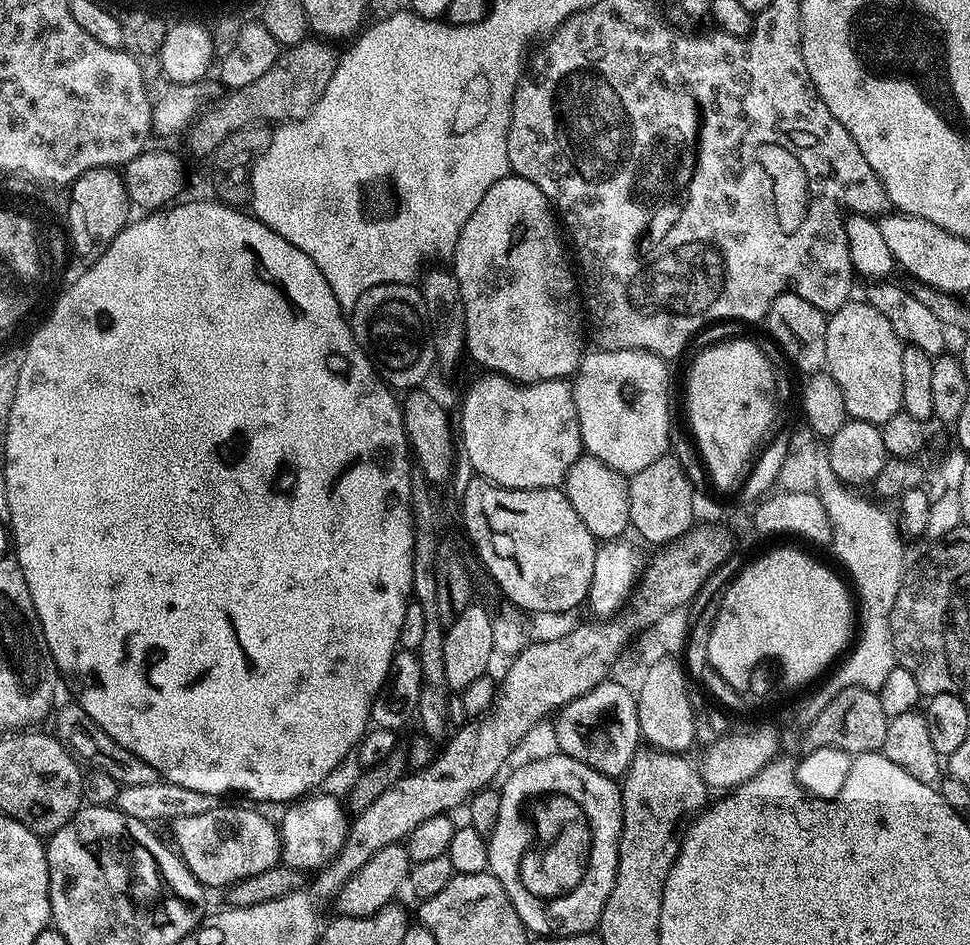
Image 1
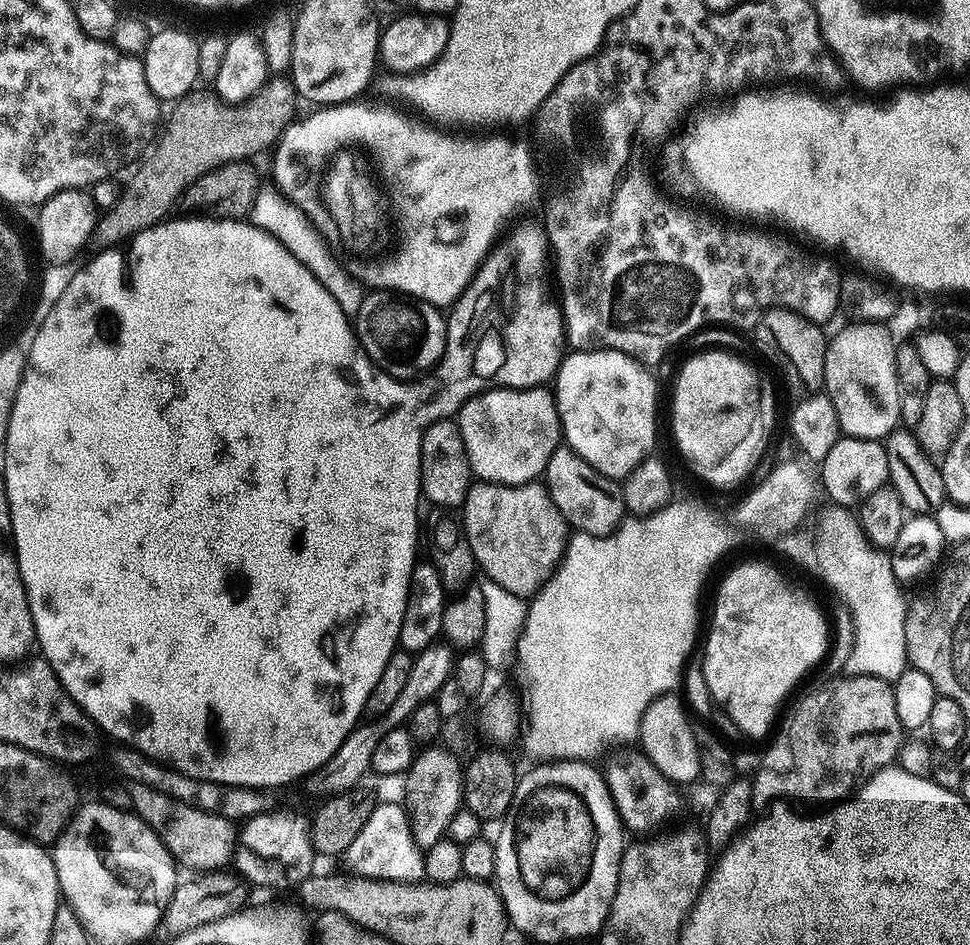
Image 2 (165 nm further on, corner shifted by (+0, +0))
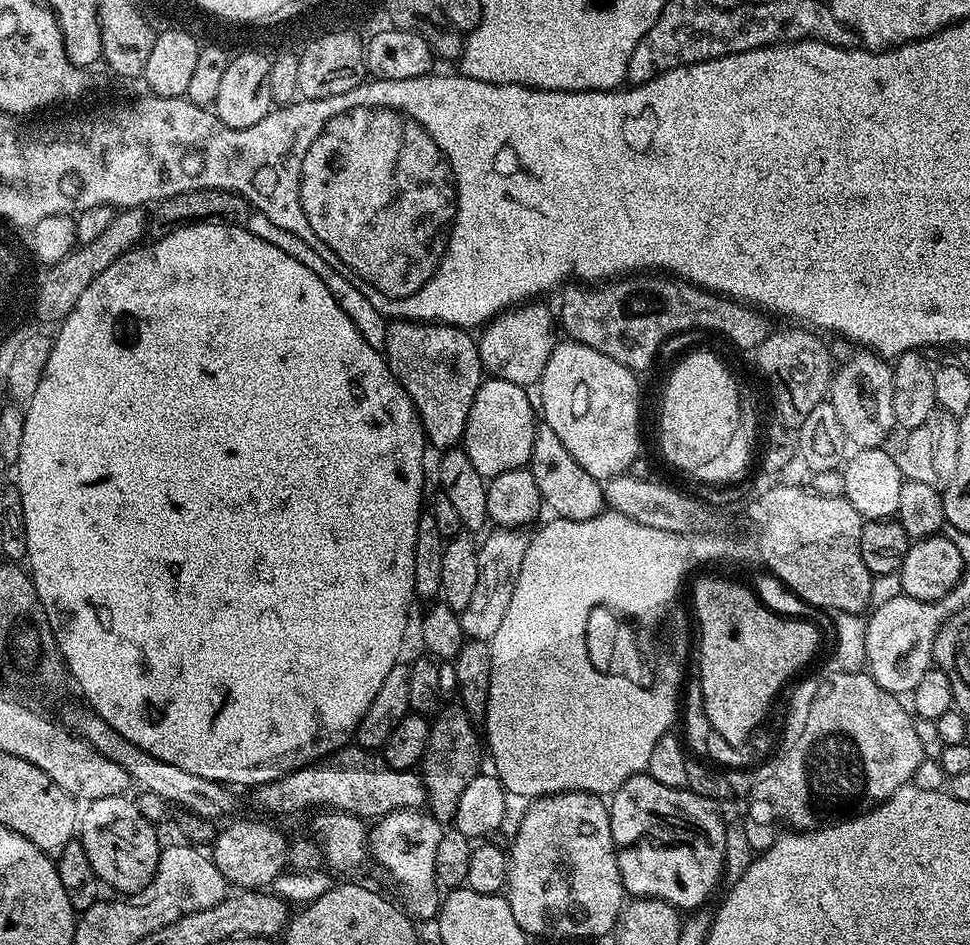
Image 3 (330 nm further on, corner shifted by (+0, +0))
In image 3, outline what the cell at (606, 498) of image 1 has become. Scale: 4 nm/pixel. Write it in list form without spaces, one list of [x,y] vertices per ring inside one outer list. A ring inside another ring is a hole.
[[[541,423],[536,429],[530,471],[534,474],[534,483],[538,485],[543,507],[548,508],[561,520],[589,520],[605,511],[604,486],[601,481],[595,480],[578,462],[574,462],[574,454],[562,446],[558,434],[550,430],[550,426]]]

